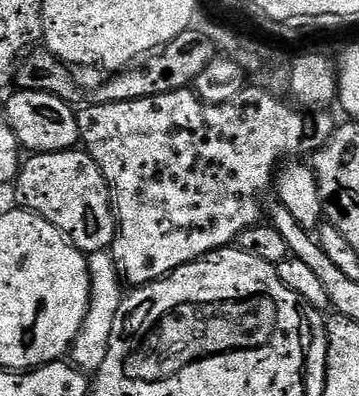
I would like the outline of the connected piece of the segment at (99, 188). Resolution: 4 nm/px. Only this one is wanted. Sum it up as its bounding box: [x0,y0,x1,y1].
[18,151,117,254]

